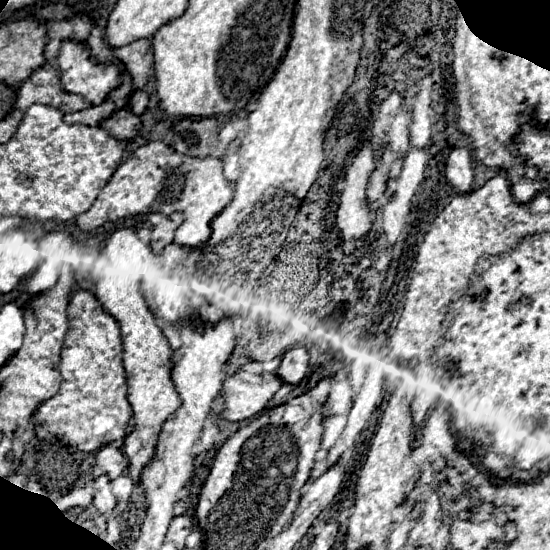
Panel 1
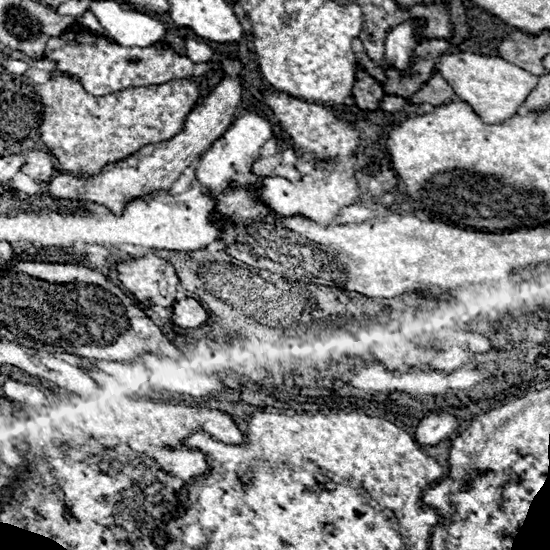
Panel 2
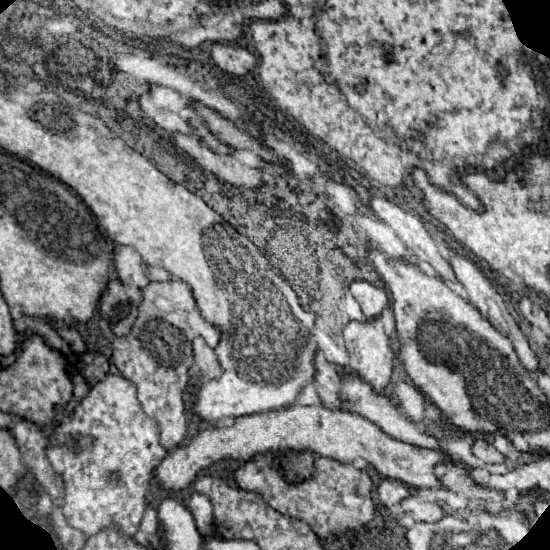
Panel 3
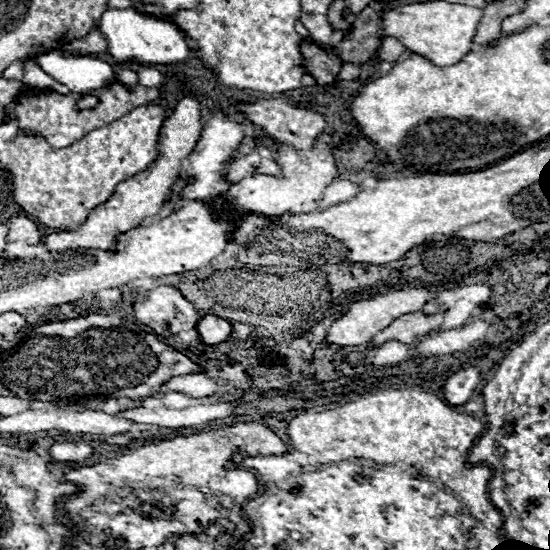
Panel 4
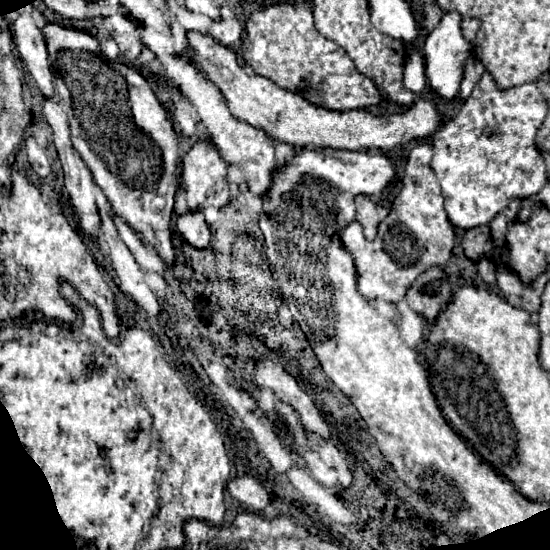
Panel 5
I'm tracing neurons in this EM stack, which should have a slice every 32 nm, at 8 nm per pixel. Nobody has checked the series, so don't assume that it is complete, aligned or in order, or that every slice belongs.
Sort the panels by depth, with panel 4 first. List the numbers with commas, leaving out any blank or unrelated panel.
4, 2, 1, 5, 3

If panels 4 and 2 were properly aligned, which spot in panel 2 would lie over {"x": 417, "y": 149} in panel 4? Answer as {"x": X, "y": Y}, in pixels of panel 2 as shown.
{"x": 437, "y": 195}

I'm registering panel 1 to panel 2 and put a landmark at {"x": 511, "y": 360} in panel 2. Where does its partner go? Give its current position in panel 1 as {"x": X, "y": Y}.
{"x": 416, "y": 79}

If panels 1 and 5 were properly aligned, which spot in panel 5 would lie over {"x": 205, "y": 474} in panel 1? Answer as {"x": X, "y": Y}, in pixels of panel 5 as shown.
{"x": 159, "y": 99}

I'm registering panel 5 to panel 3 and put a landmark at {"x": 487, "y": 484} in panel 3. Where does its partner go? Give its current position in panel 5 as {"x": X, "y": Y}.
{"x": 135, "y": 13}

